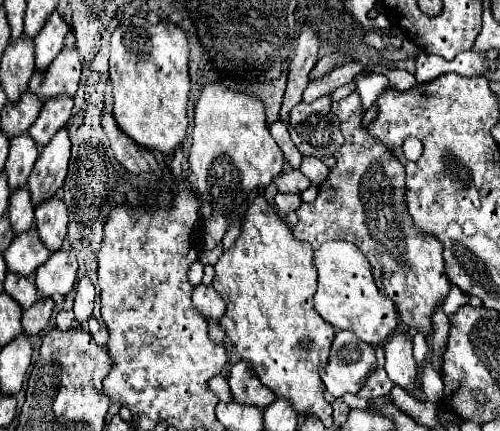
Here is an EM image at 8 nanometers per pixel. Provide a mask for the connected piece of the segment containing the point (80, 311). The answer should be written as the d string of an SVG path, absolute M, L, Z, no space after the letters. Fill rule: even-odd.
M81 278L77 284L75 292L75 318L79 324L85 324L93 316L93 298L95 298L95 288L89 278Z

